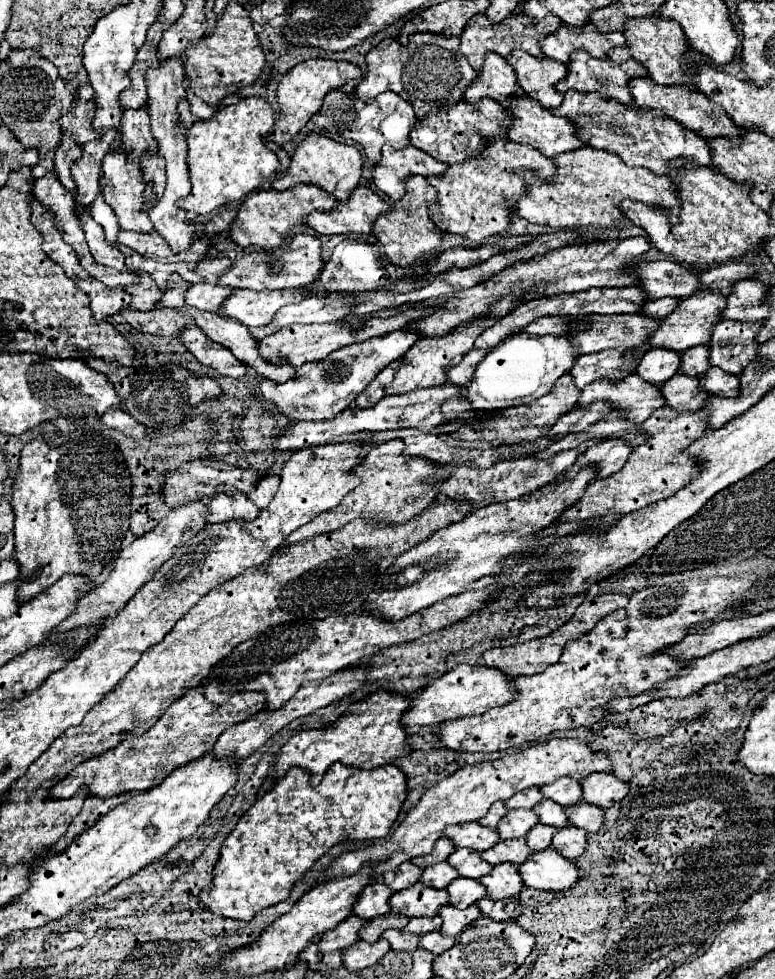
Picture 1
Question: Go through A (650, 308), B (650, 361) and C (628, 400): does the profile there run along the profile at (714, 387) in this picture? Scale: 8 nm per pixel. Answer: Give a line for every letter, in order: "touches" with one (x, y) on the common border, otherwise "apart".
A: apart
B: apart
C: apart

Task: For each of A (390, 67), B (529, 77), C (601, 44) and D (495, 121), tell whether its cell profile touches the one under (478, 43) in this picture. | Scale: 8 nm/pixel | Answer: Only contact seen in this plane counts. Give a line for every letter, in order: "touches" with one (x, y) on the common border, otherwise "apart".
A: touches (465, 57)
B: touches (524, 51)
C: touches (546, 36)
D: apart

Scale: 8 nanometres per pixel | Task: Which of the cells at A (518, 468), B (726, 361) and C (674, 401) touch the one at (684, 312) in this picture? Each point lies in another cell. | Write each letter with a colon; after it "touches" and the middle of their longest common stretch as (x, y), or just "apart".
A: apart
B: touches (711, 331)
C: apart

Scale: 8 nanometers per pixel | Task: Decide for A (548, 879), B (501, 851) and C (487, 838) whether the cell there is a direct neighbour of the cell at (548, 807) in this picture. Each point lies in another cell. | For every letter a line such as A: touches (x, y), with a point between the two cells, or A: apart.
A: apart
B: apart
C: apart

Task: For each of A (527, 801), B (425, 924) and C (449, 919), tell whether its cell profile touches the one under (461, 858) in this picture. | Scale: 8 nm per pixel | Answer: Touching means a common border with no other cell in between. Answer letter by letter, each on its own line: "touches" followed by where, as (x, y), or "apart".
A: apart
B: apart
C: apart

